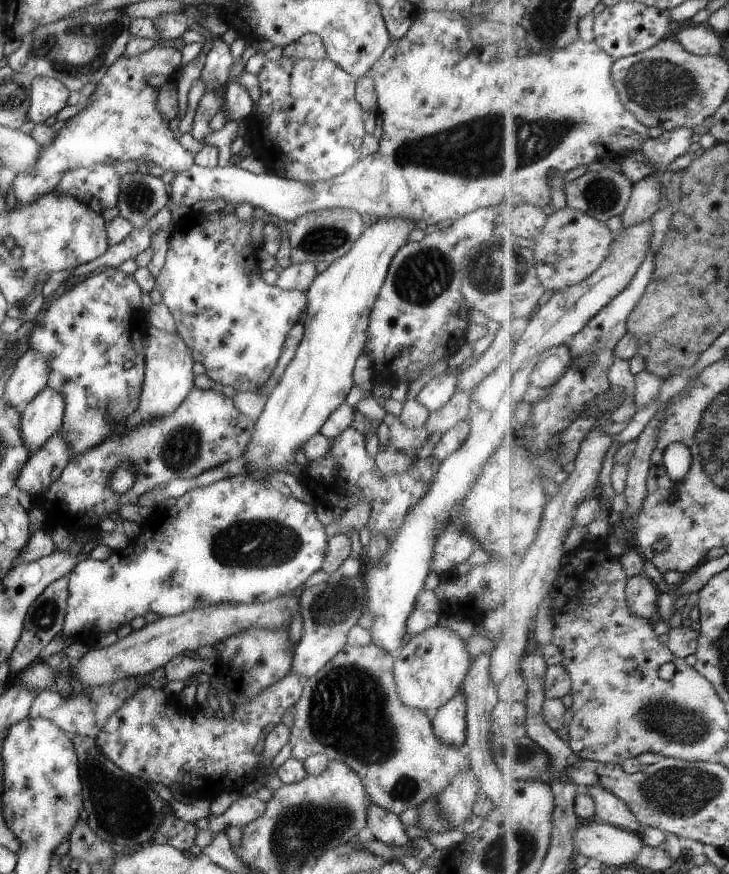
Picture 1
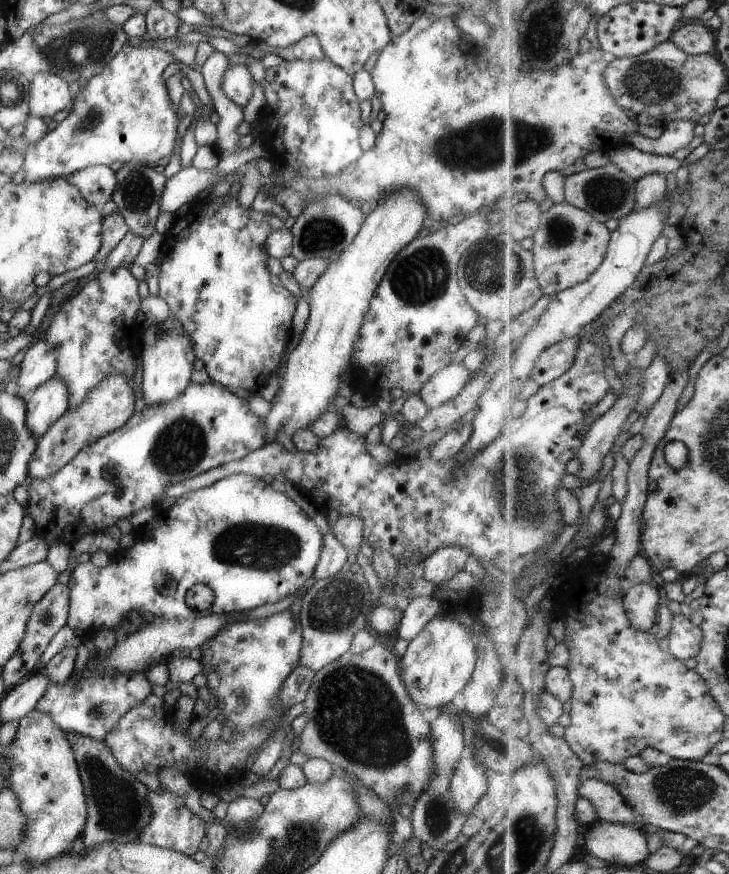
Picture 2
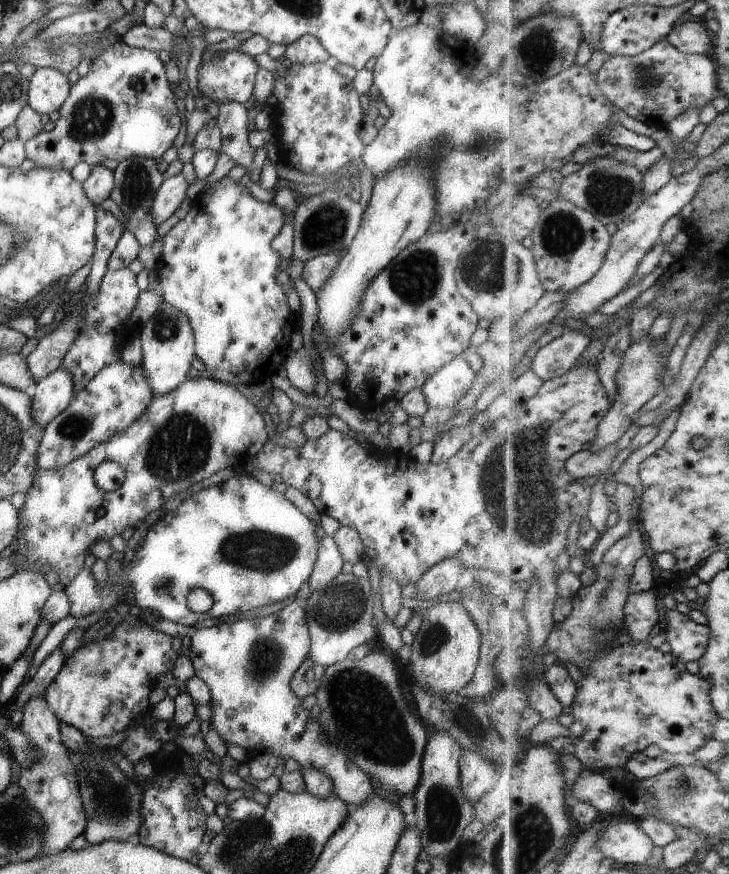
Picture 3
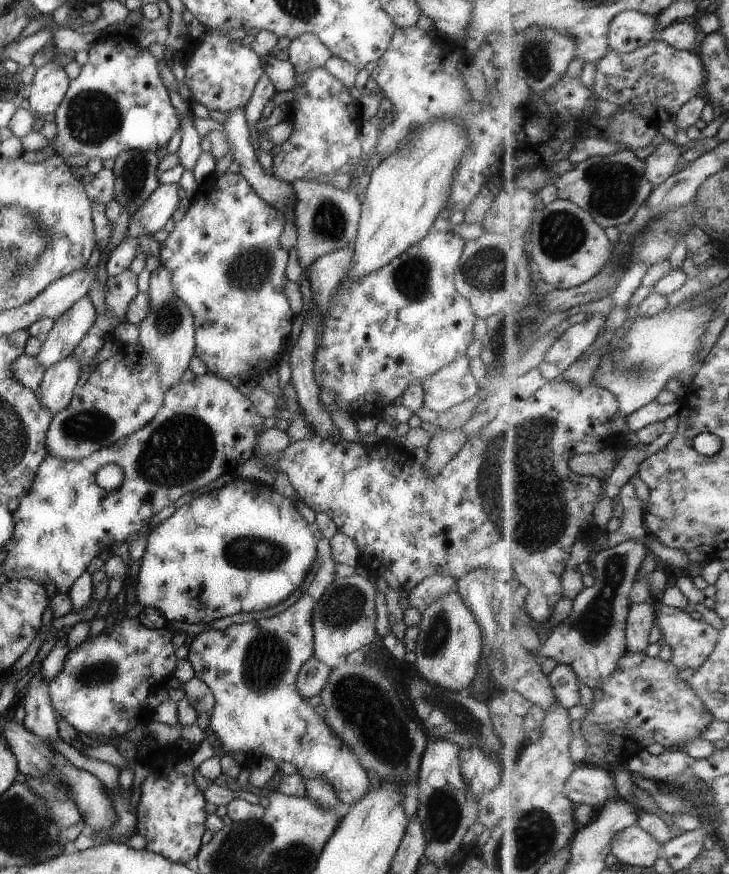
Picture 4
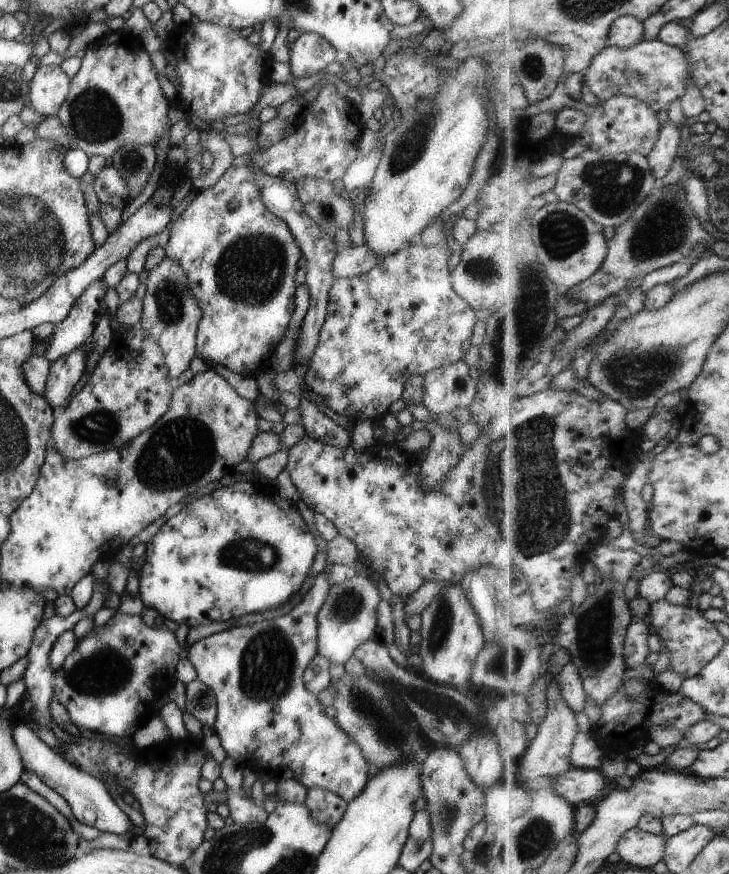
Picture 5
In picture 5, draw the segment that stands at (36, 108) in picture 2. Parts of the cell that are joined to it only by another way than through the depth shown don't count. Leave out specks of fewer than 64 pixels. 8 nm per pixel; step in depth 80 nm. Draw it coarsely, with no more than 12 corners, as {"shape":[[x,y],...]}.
{"shape":[[37,66],[27,106],[56,115],[69,82],[60,66]]}

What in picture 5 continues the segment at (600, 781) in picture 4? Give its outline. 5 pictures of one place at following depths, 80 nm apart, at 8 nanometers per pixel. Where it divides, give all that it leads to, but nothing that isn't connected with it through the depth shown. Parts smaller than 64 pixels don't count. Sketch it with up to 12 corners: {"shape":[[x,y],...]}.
{"shape":[[573,767],[555,790],[575,807],[603,799],[605,775]]}

